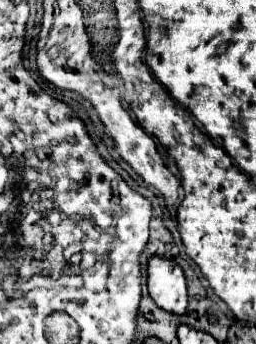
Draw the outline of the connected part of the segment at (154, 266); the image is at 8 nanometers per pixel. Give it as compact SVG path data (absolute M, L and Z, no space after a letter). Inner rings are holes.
M151 257L147 267L147 287L151 299L167 313L187 313L187 281L183 269L163 257Z

